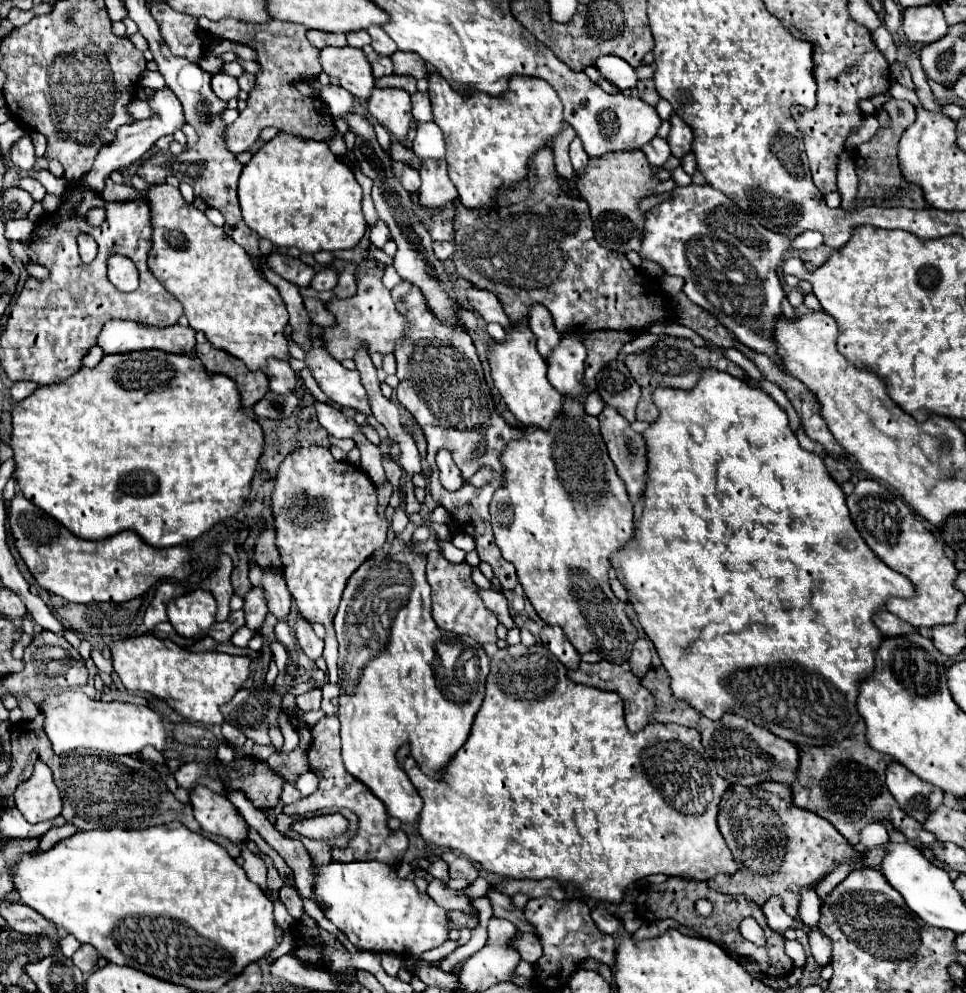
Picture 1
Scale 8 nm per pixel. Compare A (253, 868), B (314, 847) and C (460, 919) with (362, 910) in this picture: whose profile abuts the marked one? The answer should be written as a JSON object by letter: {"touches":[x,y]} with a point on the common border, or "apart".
{"A":"apart","B":{"touches":[323,865]},"C":{"touches":[448,920]}}

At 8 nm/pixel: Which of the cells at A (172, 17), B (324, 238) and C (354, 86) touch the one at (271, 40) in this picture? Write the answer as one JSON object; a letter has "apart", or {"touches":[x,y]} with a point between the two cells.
{"A":{"touches":[200,26]},"B":{"touches":[296,135]},"C":{"touches":[319,61]}}

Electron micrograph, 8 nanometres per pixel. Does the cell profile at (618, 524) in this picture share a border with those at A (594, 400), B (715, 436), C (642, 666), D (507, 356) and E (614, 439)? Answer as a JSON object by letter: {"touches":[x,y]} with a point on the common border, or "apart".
{"A":{"touches":[589,414]},"B":{"touches":[621,548]},"C":{"touches":[633,648]},"D":{"touches":[551,423]},"E":{"touches":[613,462]}}

